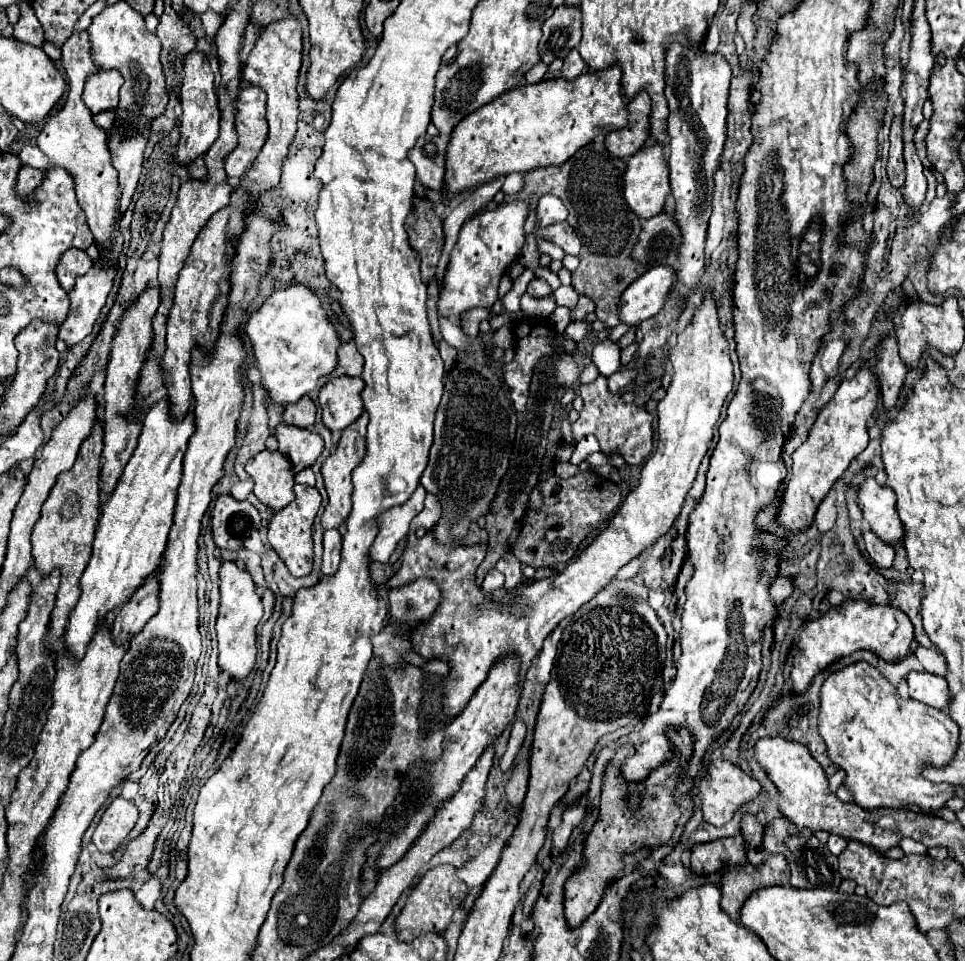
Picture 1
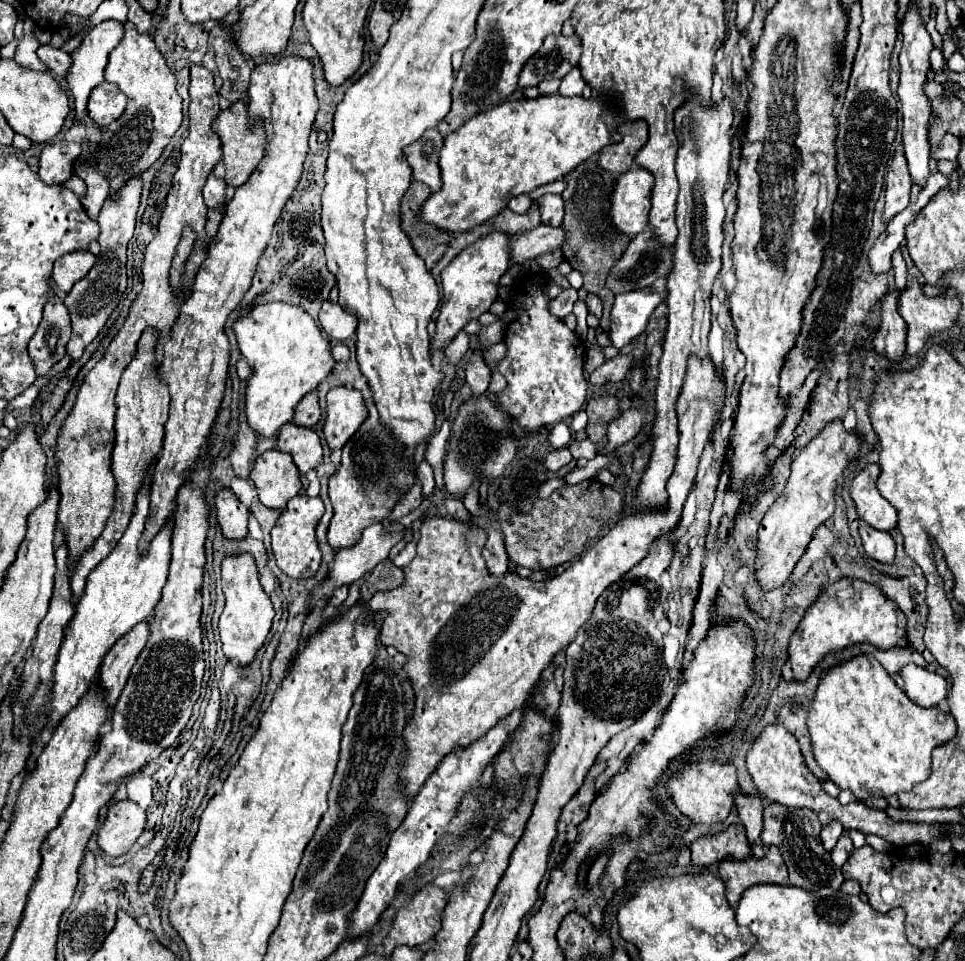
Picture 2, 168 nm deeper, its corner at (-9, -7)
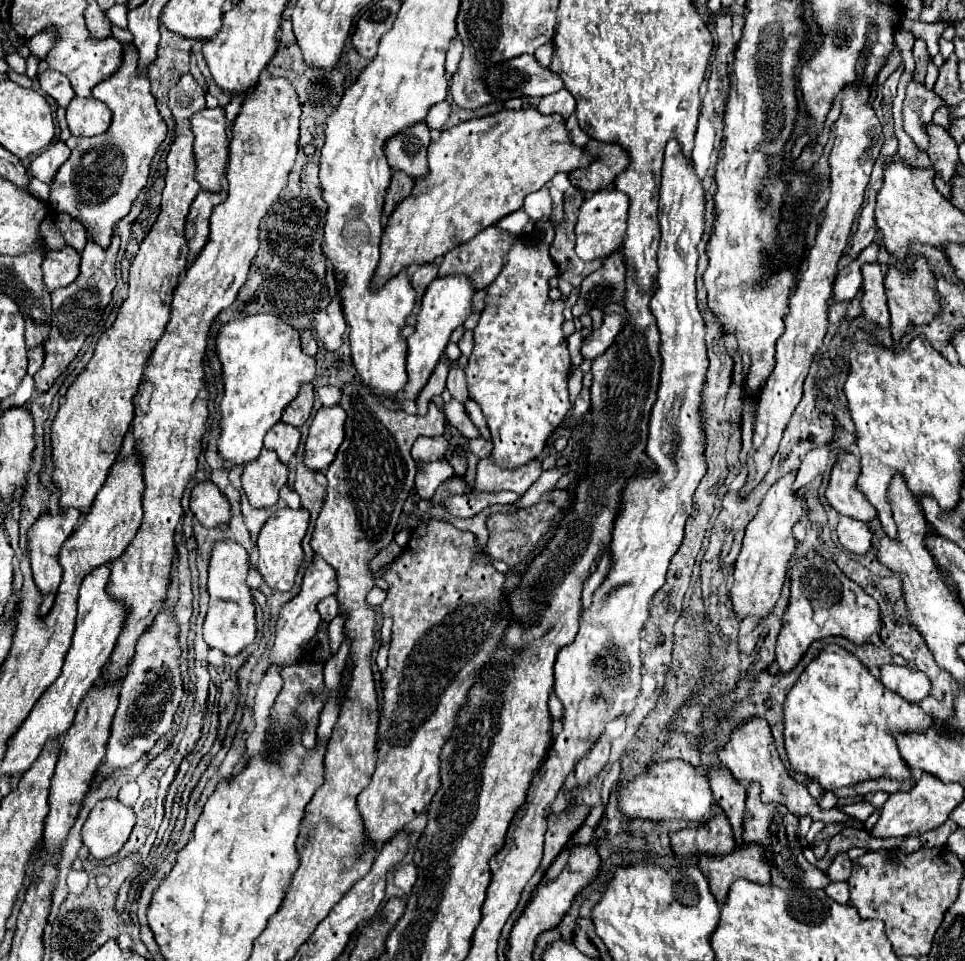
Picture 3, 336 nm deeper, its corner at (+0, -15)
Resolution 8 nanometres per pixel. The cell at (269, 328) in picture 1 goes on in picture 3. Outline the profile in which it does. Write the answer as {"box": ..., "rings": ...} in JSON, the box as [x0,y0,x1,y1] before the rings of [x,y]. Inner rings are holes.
{"box":[215,314,315,466],"rings":[[[253,314],[225,324],[217,334],[215,352],[223,370],[217,454],[233,466],[245,466],[259,456],[263,436],[281,420],[281,412],[297,396],[299,386],[313,382],[315,358],[301,350],[299,332],[271,314]]]}

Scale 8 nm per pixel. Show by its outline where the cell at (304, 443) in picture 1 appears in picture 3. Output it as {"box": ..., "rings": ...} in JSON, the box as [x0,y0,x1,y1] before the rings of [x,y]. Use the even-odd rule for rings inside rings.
{"box":[265,422,301,464],"rings":[[[277,422],[271,432],[267,432],[265,436],[265,448],[271,448],[277,452],[279,460],[283,464],[289,462],[289,458],[297,452],[301,440],[301,432],[295,426],[289,426],[285,422]]]}

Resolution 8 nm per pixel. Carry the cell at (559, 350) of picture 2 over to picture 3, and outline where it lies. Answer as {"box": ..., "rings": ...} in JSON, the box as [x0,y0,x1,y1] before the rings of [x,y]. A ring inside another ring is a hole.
{"box":[465,236,571,470],"rings":[[[531,236],[519,238],[509,248],[505,260],[507,262],[503,264],[497,280],[487,288],[485,308],[477,326],[473,328],[475,344],[465,368],[465,378],[469,398],[481,406],[491,430],[491,440],[495,446],[491,452],[493,464],[513,470],[543,452],[547,438],[557,430],[557,426],[563,422],[563,416],[571,408],[567,394],[567,368],[571,358],[561,330],[561,324],[565,322],[565,304],[563,300],[549,298],[549,280],[557,276],[557,264],[549,256],[549,244]]]}

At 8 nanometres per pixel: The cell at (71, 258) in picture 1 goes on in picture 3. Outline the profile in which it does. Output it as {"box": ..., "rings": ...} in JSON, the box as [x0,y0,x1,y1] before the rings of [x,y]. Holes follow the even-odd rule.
{"box":[41,246,79,292],"rings":[[[63,246],[59,250],[49,250],[41,264],[43,282],[53,292],[55,288],[63,288],[71,284],[79,274],[79,252],[71,246]]]}

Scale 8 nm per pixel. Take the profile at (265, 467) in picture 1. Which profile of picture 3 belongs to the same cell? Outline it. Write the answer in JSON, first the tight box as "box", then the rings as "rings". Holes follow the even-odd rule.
{"box":[241,448,287,508],"rings":[[[263,448],[259,458],[245,466],[241,478],[251,506],[269,508],[277,502],[279,490],[287,482],[287,466],[275,456],[273,450]]]}

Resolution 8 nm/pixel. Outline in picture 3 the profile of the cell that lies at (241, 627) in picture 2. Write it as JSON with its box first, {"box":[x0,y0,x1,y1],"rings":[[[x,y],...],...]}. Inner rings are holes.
{"box":[203,540,257,656],"rings":[[[233,540],[215,542],[209,560],[209,580],[207,580],[209,610],[203,624],[203,636],[211,648],[217,648],[227,656],[239,654],[245,646],[249,646],[255,640],[257,632],[253,596],[245,582],[247,572],[249,572],[249,556],[241,544]]]}

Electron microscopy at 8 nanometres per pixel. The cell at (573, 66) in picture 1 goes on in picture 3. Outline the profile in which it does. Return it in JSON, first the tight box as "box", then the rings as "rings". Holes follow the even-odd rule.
{"box":[537,88,575,120],"rings":[[[563,88],[551,96],[543,96],[537,104],[537,110],[541,114],[559,114],[563,120],[567,120],[575,112],[575,98]]]}

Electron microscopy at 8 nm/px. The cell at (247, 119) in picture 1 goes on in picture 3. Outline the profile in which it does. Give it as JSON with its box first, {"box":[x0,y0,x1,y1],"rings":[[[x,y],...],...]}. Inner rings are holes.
{"box":[191,108,229,192],"rings":[[[203,108],[191,116],[191,128],[195,134],[193,154],[197,162],[195,180],[203,190],[217,192],[223,188],[229,138],[225,130],[223,108]]]}

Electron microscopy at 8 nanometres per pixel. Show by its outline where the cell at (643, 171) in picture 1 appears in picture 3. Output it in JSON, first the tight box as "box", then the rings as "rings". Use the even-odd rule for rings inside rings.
{"box":[575,190,629,262],"rings":[[[599,190],[597,194],[593,194],[591,198],[587,198],[581,204],[579,220],[577,220],[577,228],[575,228],[575,236],[577,236],[575,252],[581,260],[591,262],[595,258],[607,258],[609,254],[613,254],[619,248],[619,244],[625,236],[627,208],[629,208],[629,198],[619,190]]]}

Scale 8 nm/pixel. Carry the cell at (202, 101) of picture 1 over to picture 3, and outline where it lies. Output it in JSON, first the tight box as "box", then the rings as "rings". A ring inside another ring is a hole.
{"box":[51,74,205,514],"rings":[[[185,74],[175,88],[169,92],[169,110],[173,112],[175,118],[175,142],[171,144],[171,150],[167,154],[167,174],[165,174],[165,188],[163,188],[163,200],[161,200],[161,214],[145,240],[141,242],[141,248],[137,256],[131,262],[129,268],[129,296],[121,304],[119,314],[115,324],[101,334],[95,354],[89,360],[85,372],[81,372],[75,382],[69,386],[65,394],[65,404],[59,408],[57,418],[51,426],[51,444],[53,444],[53,460],[55,460],[55,482],[61,488],[61,498],[59,506],[61,508],[77,508],[81,514],[87,514],[99,488],[105,484],[107,474],[121,450],[123,436],[127,434],[131,420],[133,420],[133,396],[139,386],[139,378],[143,376],[143,364],[147,362],[147,356],[151,354],[151,348],[159,342],[163,328],[167,324],[167,316],[171,310],[171,300],[173,300],[173,290],[179,282],[179,276],[187,270],[187,240],[185,240],[185,218],[189,214],[189,206],[195,200],[197,192],[201,190],[195,176],[195,156],[191,152],[193,148],[193,132],[189,118],[193,116],[195,110],[205,108],[205,90],[195,82],[191,74]]]}

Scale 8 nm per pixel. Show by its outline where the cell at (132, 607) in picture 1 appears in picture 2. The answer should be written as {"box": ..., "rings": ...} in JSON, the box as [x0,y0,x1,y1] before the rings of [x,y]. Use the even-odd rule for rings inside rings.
{"box":[98,620,150,706],"rings":[[[144,620],[144,622],[136,624],[136,628],[126,632],[124,638],[118,640],[112,646],[112,650],[104,656],[98,684],[104,688],[106,702],[110,706],[116,704],[116,700],[128,680],[130,668],[134,666],[138,654],[144,650],[148,638],[150,638],[150,620]]]}

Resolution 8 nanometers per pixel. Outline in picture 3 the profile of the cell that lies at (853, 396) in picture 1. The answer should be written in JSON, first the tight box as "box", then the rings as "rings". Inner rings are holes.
{"box":[729,472,807,620],"rings":[[[791,472],[767,490],[767,494],[759,506],[759,512],[745,528],[743,548],[735,560],[733,586],[729,592],[733,612],[739,620],[743,620],[747,616],[763,620],[773,610],[773,606],[781,594],[781,586],[785,582],[789,560],[791,560],[795,546],[797,546],[793,532],[791,532],[791,526],[807,512],[805,500],[797,498],[797,492],[793,490],[795,476],[797,474]]]}

